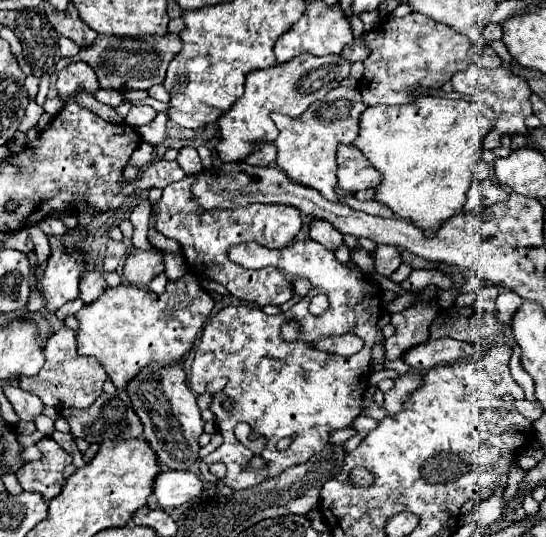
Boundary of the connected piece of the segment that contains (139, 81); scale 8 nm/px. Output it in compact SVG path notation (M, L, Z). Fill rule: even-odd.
M100 34L94 44L80 48L80 52L72 58L62 58L55 66L55 72L50 76L50 89L47 98L52 99L58 96L56 81L58 72L68 62L88 62L102 88L128 92L128 90L148 90L154 84L162 84L166 76L166 68L170 60L180 52L180 36L178 34L164 34L164 36L140 36L140 38L124 38L124 36L110 36Z

